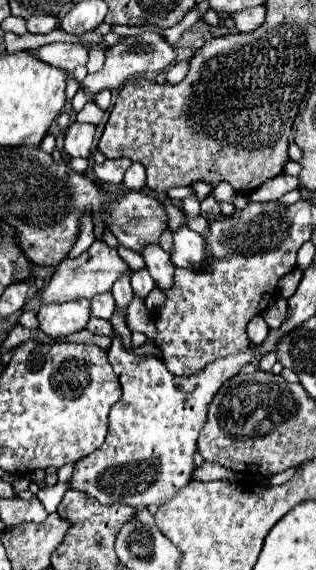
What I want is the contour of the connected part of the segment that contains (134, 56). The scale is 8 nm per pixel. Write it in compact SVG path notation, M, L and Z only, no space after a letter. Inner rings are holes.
M147 30L147 32L137 34L137 36L125 36L105 52L103 68L99 72L95 72L95 74L87 74L87 78L83 82L79 82L79 90L83 90L87 96L93 98L103 90L123 88L129 80L139 78L143 74L165 72L175 62L175 58L177 58L175 48L159 32Z

